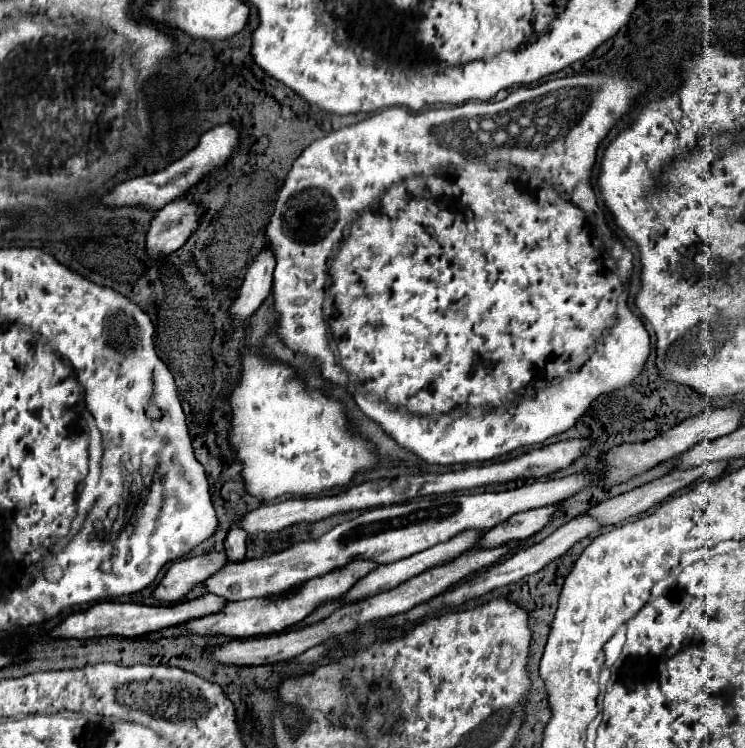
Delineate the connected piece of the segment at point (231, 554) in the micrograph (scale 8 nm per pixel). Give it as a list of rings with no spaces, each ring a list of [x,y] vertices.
[[[232,525],[230,533],[226,537],[226,557],[230,563],[238,563],[244,561],[246,557],[246,533],[240,531],[240,527]]]

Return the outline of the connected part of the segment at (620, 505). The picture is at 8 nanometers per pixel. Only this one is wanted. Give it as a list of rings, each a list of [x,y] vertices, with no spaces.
[[[722,461],[722,463],[708,463],[708,465],[702,465],[702,467],[696,467],[696,469],[688,469],[688,471],[672,471],[672,473],[668,473],[668,475],[664,475],[664,477],[652,481],[652,483],[646,483],[646,485],[642,485],[642,487],[638,487],[638,489],[632,489],[632,491],[628,491],[628,493],[622,493],[622,495],[618,495],[618,497],[608,499],[608,501],[602,501],[600,505],[594,505],[594,507],[592,507],[590,511],[586,511],[586,513],[588,513],[590,517],[594,517],[594,519],[596,519],[598,523],[602,523],[602,525],[618,525],[618,523],[626,521],[626,519],[630,519],[630,517],[636,517],[636,515],[648,511],[650,507],[658,505],[660,501],[664,501],[666,497],[670,497],[672,493],[676,493],[678,489],[690,485],[690,483],[696,481],[696,479],[702,479],[702,477],[712,479],[712,481],[718,479],[718,477],[724,473],[726,467],[728,467],[728,461]]]

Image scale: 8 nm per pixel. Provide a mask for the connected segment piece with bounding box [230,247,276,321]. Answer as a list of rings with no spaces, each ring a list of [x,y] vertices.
[[[268,247],[262,249],[246,273],[244,285],[240,289],[240,297],[234,301],[230,309],[234,321],[248,319],[260,307],[260,303],[268,297],[272,289],[274,267],[276,267],[274,251]]]

